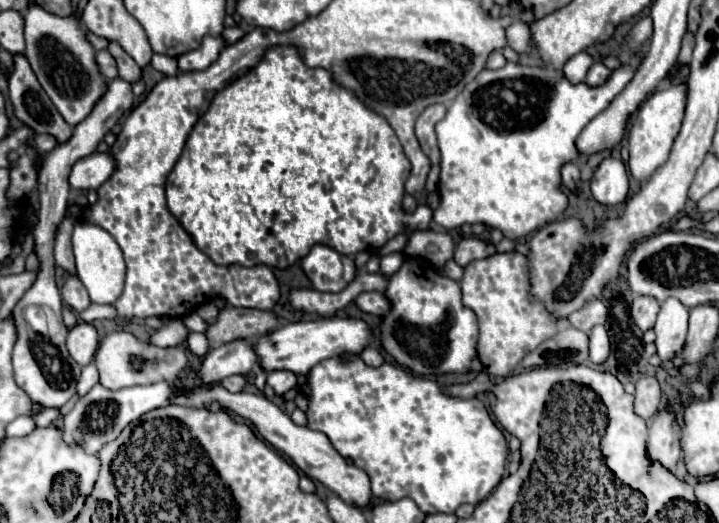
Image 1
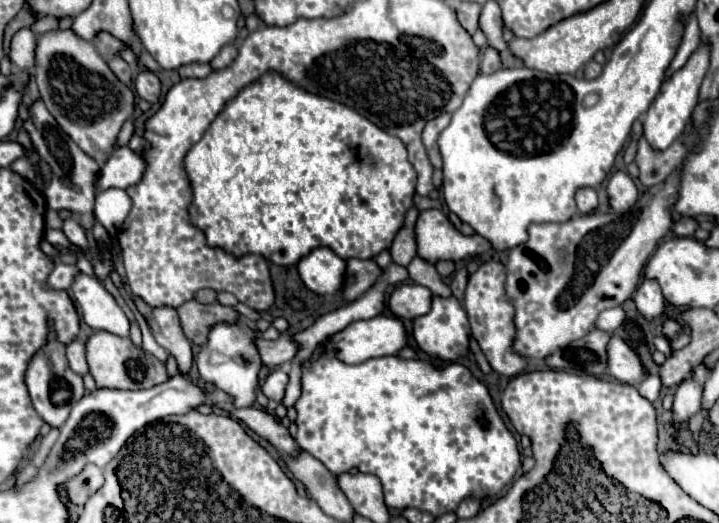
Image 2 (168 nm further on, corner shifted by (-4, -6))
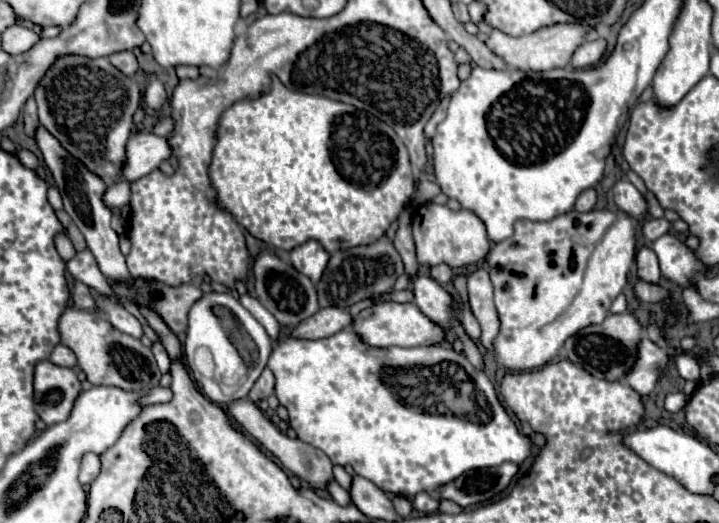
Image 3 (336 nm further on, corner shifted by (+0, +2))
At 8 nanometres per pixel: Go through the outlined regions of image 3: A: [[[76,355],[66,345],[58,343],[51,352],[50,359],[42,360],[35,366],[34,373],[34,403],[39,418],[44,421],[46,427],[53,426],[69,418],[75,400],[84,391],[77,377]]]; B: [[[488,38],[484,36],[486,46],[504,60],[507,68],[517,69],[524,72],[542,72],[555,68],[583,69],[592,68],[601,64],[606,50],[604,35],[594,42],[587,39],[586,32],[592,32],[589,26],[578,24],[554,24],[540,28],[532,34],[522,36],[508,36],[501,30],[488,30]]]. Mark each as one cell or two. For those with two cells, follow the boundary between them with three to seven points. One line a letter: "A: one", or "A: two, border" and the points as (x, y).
A: two, border (49, 361), (55, 365), (70, 367), (75, 370)
B: two, border (587, 39), (571, 55), (568, 63), (570, 67)

